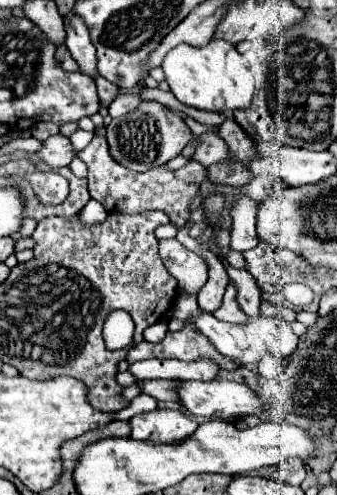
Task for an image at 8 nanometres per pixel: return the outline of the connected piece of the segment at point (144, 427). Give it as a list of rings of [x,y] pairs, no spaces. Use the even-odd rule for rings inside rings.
[[[154,409],[148,413],[138,413],[128,419],[130,423],[130,437],[146,439],[152,443],[176,443],[184,439],[198,427],[198,423],[186,417],[182,411],[176,409]]]

